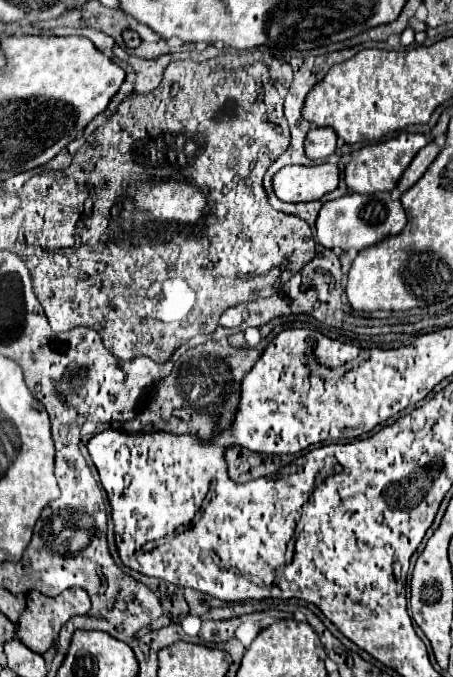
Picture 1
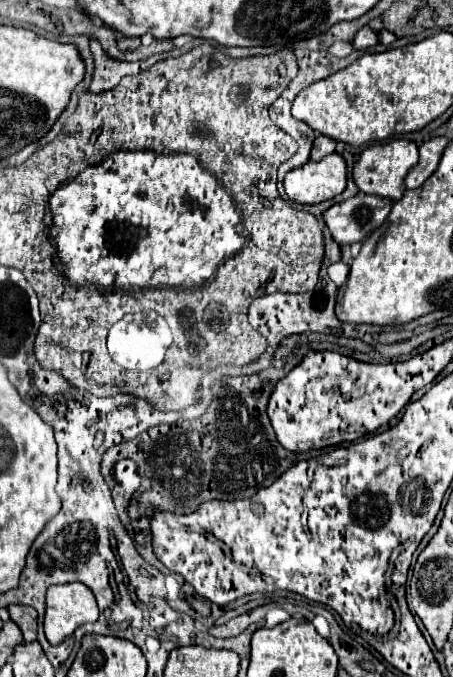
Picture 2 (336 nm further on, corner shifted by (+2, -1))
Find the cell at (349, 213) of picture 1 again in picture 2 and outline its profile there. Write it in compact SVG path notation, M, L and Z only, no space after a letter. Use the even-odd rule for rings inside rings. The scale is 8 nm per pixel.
M358 193L324 211L324 223L340 245L364 241L378 229L390 213L392 201L378 195Z

